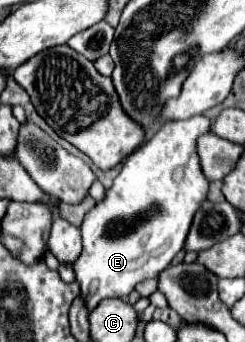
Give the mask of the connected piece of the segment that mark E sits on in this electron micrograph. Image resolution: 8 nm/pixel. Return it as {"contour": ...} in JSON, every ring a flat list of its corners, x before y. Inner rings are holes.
{"contour":[[195,115,187,121,167,123,155,133,143,147,129,155,123,163,121,173,115,177,113,187,107,191,105,199,97,203,81,225,83,233,83,253,73,263,75,281,79,283,79,297,83,297,87,311,91,313,103,299,127,297,135,291,135,285,145,279,155,279,159,271,167,269,171,259,183,249,185,237,189,233,191,221,203,199,207,199,209,181,205,179,199,157,195,149,195,139,209,133,211,119]]}

